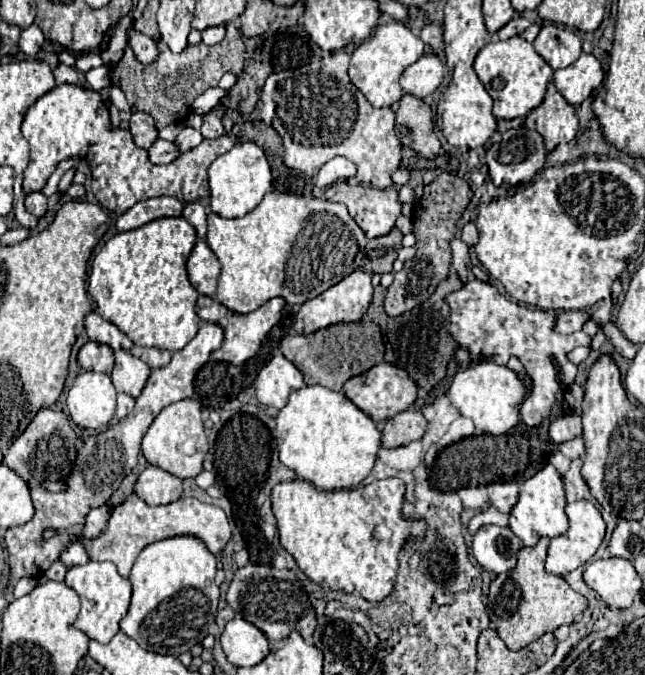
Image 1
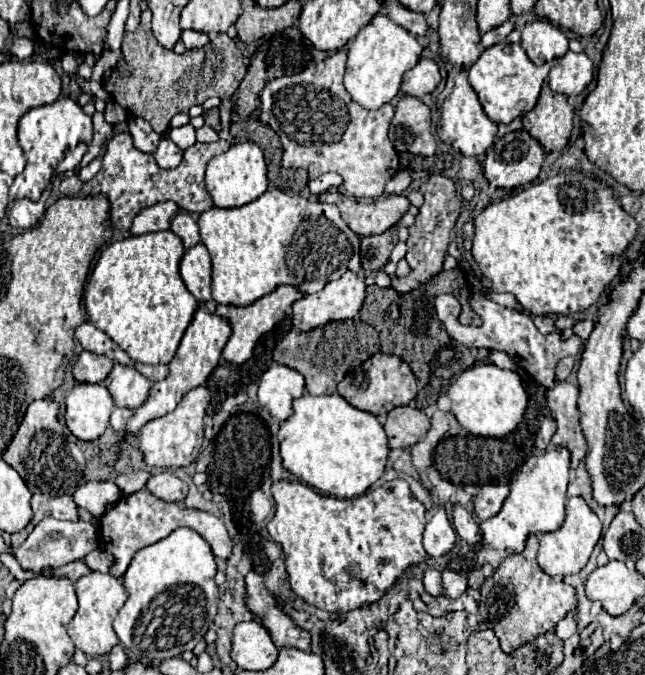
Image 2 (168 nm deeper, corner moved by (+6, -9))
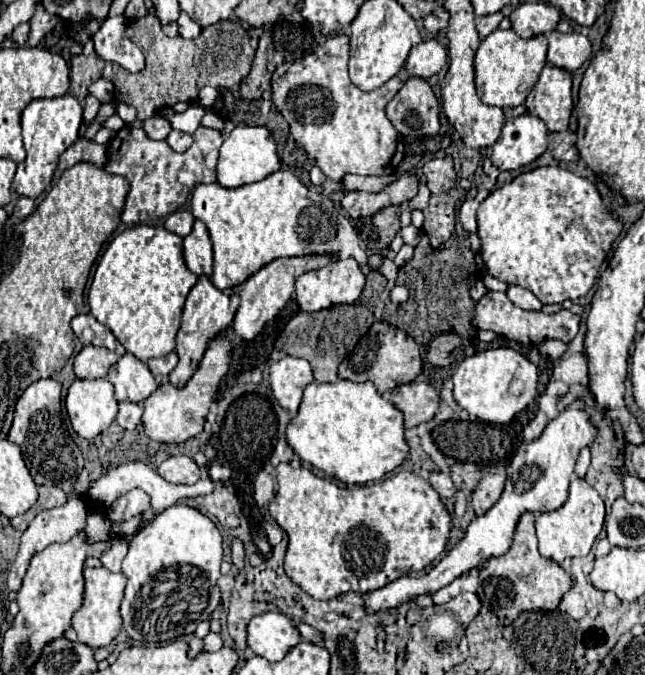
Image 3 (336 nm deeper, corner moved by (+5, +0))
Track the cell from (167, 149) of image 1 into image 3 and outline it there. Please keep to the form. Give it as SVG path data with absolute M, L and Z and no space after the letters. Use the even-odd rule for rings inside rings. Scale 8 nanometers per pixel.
M171 131L165 141L167 141L167 145L169 145L173 151L177 151L177 153L183 153L183 151L189 149L191 143L193 143L191 135L187 135L187 133L183 133L183 131Z

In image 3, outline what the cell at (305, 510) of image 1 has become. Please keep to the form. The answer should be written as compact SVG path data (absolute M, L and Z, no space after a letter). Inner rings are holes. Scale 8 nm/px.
M281 463L277 467L277 495L269 505L269 513L289 537L285 555L287 577L307 595L321 601L335 599L349 591L363 591L363 579L367 589L375 591L411 571L425 569L445 551L451 529L451 517L437 491L411 471L399 471L381 483L339 487L335 481L317 477L305 467L291 469L289 463Z

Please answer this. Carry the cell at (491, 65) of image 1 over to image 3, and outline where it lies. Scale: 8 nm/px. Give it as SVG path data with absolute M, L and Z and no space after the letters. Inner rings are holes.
M497 29L485 37L475 55L475 87L477 95L485 105L495 107L517 107L523 105L529 91L537 85L541 69L547 65L547 37L539 35L533 39L521 39L513 29Z

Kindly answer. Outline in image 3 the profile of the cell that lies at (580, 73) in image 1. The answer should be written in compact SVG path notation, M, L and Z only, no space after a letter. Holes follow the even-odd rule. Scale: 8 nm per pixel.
M553 31L547 35L549 39L549 53L547 63L559 69L577 71L589 57L591 57L591 43L581 33L559 33Z

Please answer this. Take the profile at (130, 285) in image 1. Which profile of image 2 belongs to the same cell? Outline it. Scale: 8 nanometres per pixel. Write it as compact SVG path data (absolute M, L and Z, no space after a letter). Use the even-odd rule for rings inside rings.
M172 230L150 232L142 236L128 236L110 244L98 258L96 268L88 280L84 306L88 318L96 328L106 332L120 348L134 360L142 364L168 364L176 354L176 348L198 308L198 300L188 292L184 280L180 278L180 260L184 254L182 240Z

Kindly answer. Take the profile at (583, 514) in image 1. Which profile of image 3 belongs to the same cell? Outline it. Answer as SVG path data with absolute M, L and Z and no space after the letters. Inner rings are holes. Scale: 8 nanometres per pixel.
M575 479L569 487L569 499L557 511L541 513L537 517L537 539L539 539L539 553L561 563L567 557L585 557L597 535L601 533L605 519L605 505L597 491L585 483L585 479Z

